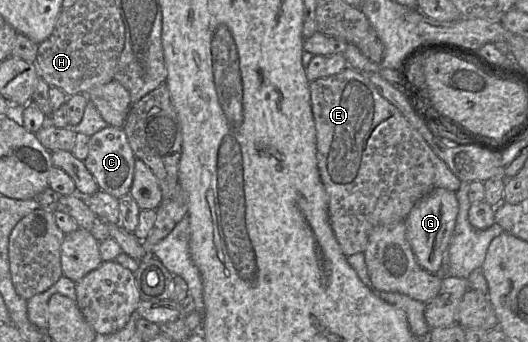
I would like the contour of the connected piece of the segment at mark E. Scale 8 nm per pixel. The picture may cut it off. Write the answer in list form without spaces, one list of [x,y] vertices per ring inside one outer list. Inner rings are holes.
[[[346,67],[340,73],[309,83],[316,127],[321,181],[328,196],[331,227],[346,256],[364,253],[373,229],[405,221],[414,204],[437,188],[456,192],[461,180],[430,148],[404,115],[369,81],[367,74]]]

